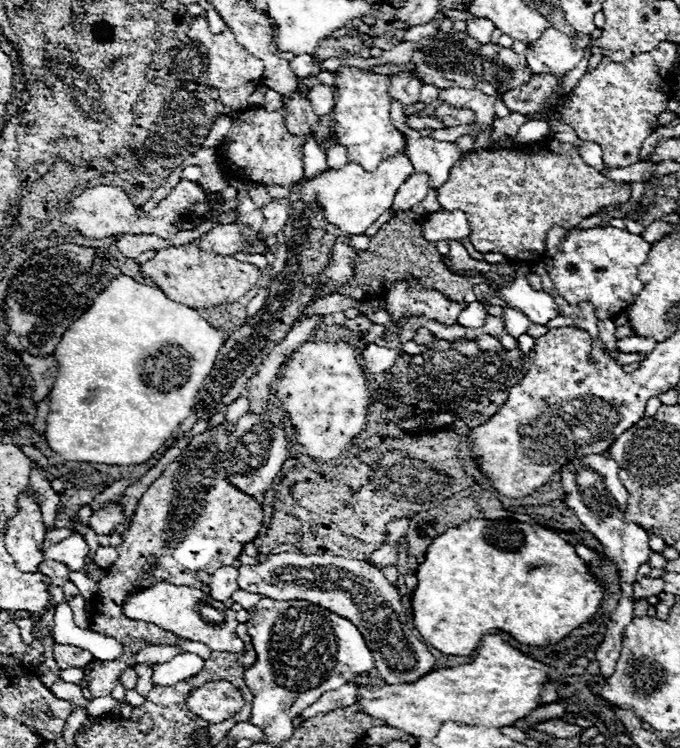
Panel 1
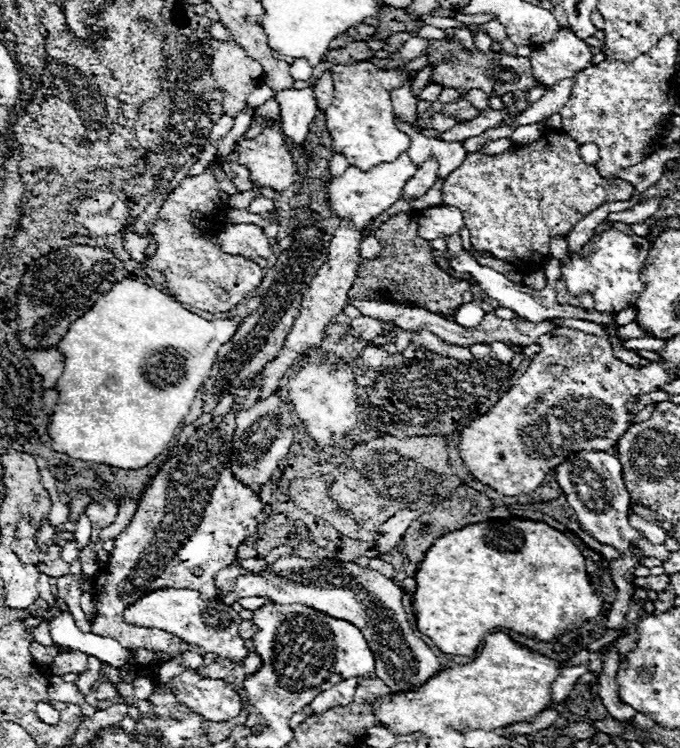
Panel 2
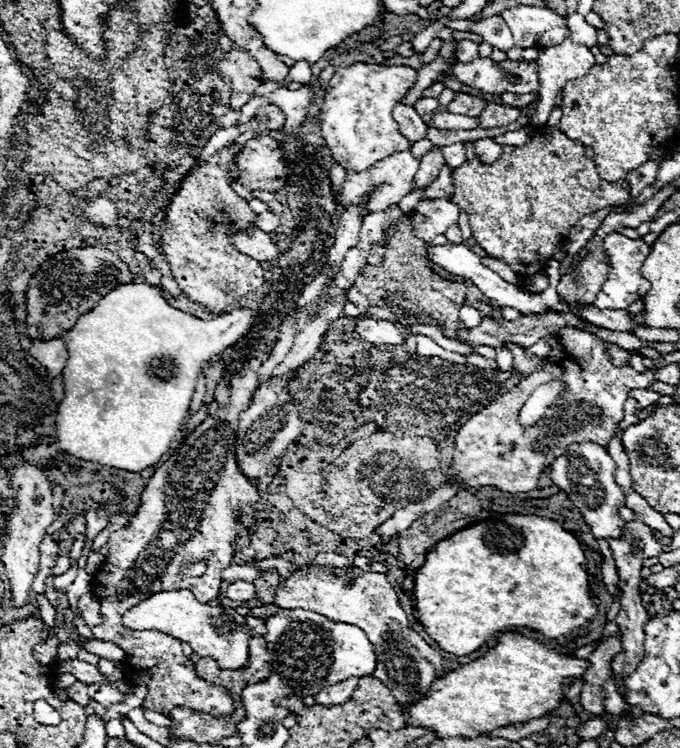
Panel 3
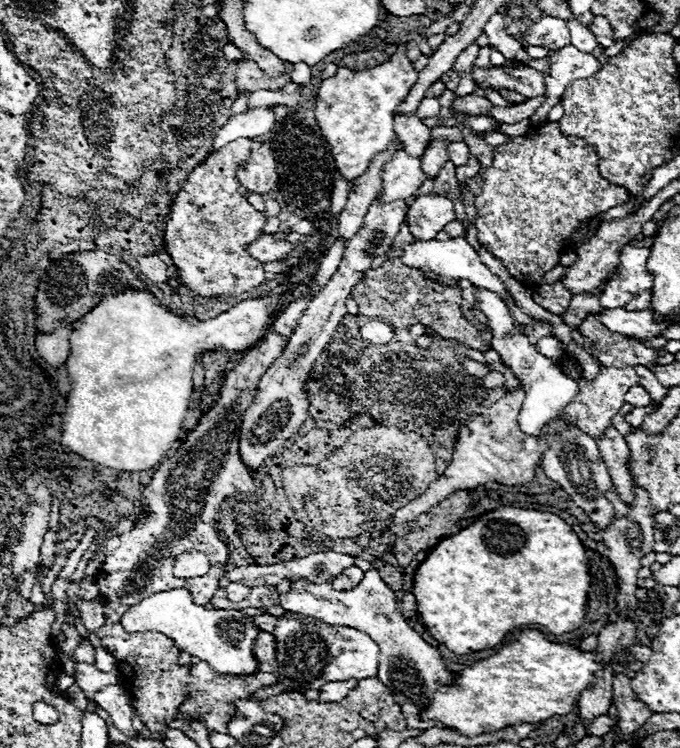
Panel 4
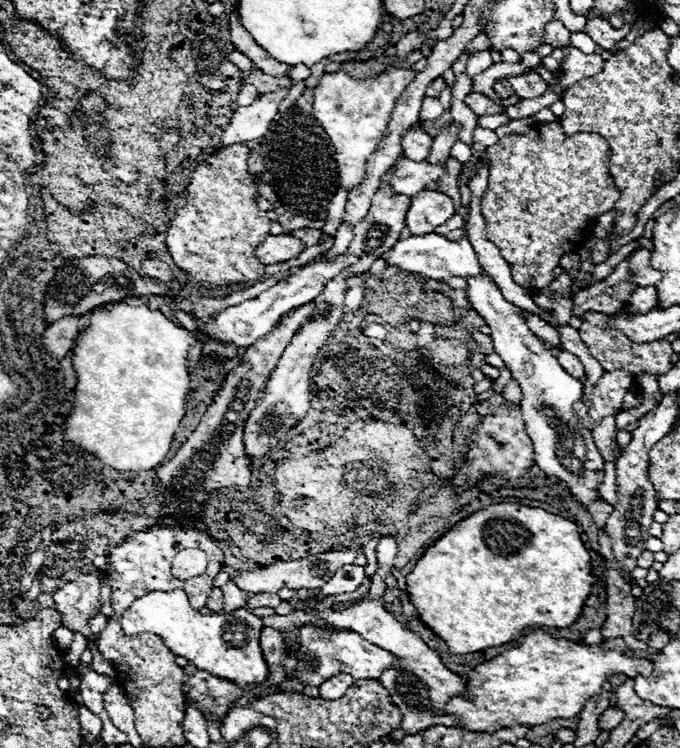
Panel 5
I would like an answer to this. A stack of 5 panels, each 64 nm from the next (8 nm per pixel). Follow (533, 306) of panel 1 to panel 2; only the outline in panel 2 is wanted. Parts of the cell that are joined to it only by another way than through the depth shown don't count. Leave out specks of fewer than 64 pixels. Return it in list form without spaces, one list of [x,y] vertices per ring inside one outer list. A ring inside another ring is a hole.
[[[460,250],[456,256],[450,256],[450,254],[446,252],[444,258],[448,260],[450,268],[454,268],[456,272],[470,274],[470,276],[474,278],[474,282],[476,282],[476,284],[478,284],[478,286],[480,286],[490,298],[494,298],[494,300],[498,302],[498,306],[510,308],[510,310],[514,310],[518,316],[522,316],[522,318],[526,318],[526,320],[530,320],[530,322],[542,322],[542,320],[548,320],[548,318],[578,318],[578,320],[588,320],[588,322],[594,322],[594,324],[602,324],[602,326],[614,326],[614,328],[618,328],[618,324],[616,324],[616,314],[614,314],[614,312],[612,312],[612,314],[610,314],[610,312],[608,312],[608,314],[602,314],[602,312],[594,310],[594,308],[584,310],[584,308],[578,308],[578,306],[570,306],[570,304],[562,306],[562,304],[556,302],[556,290],[554,290],[554,284],[556,284],[558,278],[560,278],[560,262],[558,262],[556,258],[550,258],[543,267],[543,272],[547,278],[547,285],[544,290],[532,290],[532,288],[524,286],[522,282],[514,284],[514,282],[508,280],[506,276],[494,272],[492,268],[480,266],[480,264],[476,262],[476,258],[474,258],[468,250]]]

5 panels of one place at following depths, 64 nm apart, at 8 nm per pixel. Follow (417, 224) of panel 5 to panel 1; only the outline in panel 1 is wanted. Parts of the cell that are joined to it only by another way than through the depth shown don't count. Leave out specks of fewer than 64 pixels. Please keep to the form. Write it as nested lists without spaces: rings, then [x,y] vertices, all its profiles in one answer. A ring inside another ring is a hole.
[[[438,210],[422,218],[422,236],[430,242],[436,240],[462,240],[470,236],[470,226],[464,212],[458,210]]]

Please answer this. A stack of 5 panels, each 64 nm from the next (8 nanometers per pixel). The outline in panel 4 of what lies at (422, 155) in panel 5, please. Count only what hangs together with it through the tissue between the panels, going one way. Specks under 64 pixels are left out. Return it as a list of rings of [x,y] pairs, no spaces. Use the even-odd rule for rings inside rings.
[[[394,116],[396,118],[396,136],[402,140],[402,148],[414,156],[420,158],[426,148],[430,146],[430,130],[422,124],[418,116]]]

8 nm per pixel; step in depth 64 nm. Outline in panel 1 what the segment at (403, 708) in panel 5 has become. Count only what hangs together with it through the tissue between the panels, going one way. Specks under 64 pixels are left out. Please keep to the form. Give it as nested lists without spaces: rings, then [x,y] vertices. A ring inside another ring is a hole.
[[[282,552],[268,556],[268,560],[256,566],[240,566],[238,572],[238,588],[244,592],[284,602],[306,600],[342,618],[350,618],[370,646],[380,678],[388,684],[410,684],[436,668],[436,658],[416,636],[408,616],[404,614],[406,610],[398,588],[392,586],[380,570],[372,568],[364,560],[350,560],[332,554],[306,556]]]

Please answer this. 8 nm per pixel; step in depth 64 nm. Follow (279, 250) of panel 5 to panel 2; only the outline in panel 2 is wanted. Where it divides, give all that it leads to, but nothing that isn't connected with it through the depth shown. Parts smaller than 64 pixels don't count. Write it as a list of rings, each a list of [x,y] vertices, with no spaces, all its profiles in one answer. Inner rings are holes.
[[[226,224],[218,234],[222,250],[248,258],[270,258],[272,246],[268,236],[256,224]]]

